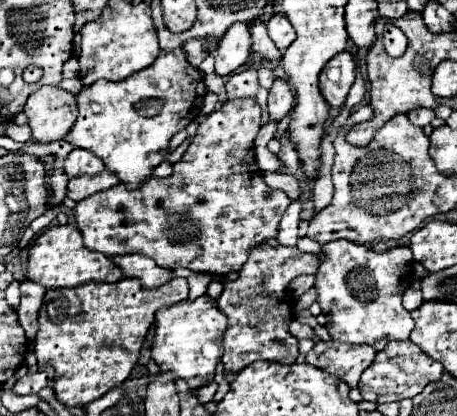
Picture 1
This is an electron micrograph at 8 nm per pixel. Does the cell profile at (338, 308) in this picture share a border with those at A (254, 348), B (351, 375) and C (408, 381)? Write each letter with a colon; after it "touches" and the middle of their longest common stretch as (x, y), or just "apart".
A: touches (317, 267)
B: touches (356, 343)
C: touches (393, 340)

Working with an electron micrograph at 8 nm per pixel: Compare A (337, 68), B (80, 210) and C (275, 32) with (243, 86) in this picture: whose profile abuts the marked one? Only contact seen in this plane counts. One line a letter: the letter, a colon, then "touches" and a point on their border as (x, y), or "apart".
A: apart
B: touches (240, 98)
C: apart

